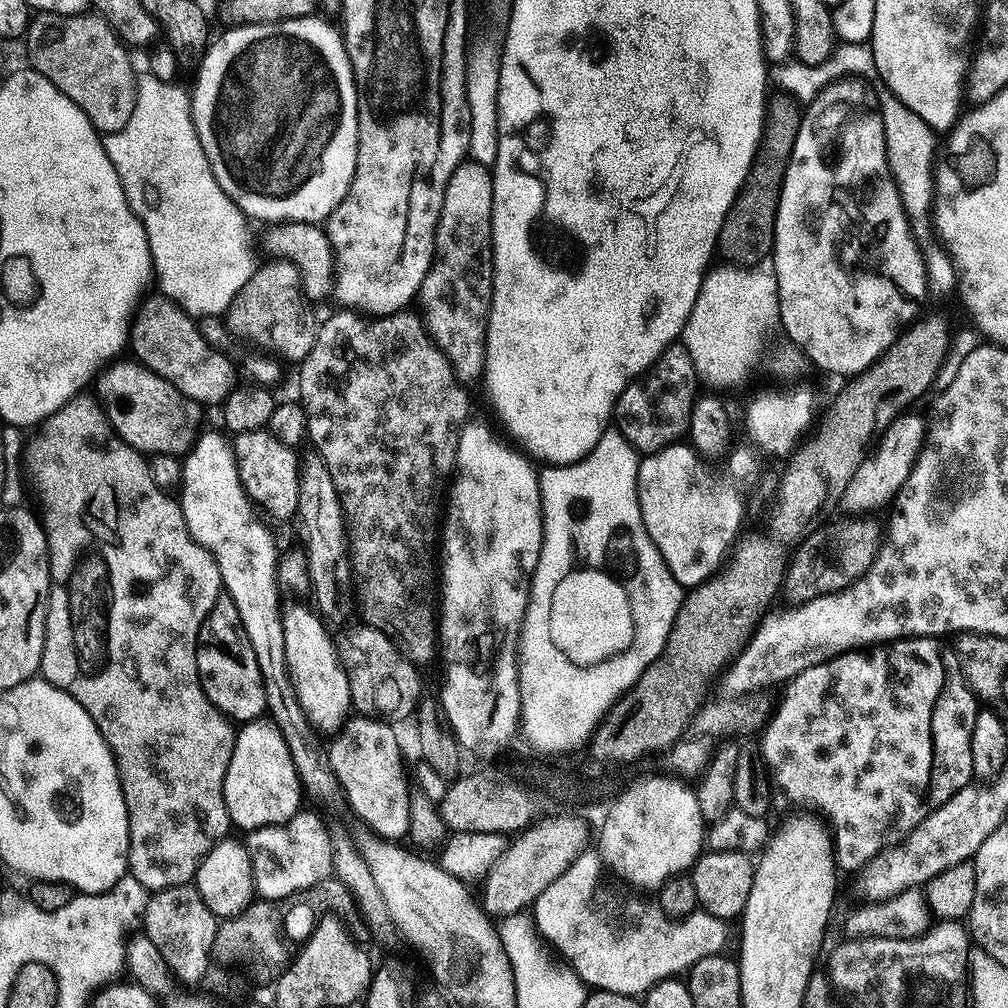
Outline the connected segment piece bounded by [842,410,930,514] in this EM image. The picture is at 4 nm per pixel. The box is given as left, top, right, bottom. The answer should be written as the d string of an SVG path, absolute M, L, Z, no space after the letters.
M909 410L890 422L887 430L865 455L858 470L854 470L854 478L850 478L842 494L842 500L848 503L847 511L852 514L872 514L877 511L875 508L882 507L887 500L895 501L900 494L900 487L906 482L906 478L910 478L910 470L916 465L916 460L924 449L929 431L929 425L924 425L923 418L916 410Z

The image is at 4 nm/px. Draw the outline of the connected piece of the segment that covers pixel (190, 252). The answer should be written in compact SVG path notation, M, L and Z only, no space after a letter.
M151 74L141 75L134 114L130 114L130 122L126 122L122 130L103 137L104 149L110 162L114 162L114 170L118 170L130 210L134 210L144 227L154 280L160 283L159 291L193 318L220 318L227 313L238 290L246 286L256 271L258 259L252 253L249 217L228 197L226 190L218 186L218 178L214 178L210 170L206 150L202 150L202 142L198 142L189 89L178 85L176 82L164 84Z

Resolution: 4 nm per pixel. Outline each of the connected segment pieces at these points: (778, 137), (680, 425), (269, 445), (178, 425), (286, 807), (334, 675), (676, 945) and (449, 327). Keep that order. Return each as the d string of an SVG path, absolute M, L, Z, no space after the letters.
M780 94L771 101L768 115L764 123L764 137L760 141L760 148L756 154L752 170L748 175L743 190L736 197L730 211L725 213L722 226L716 233L716 252L721 261L735 267L752 267L765 259L772 250L773 238L776 235L777 208L780 205L781 187L784 185L785 172L789 166L789 156L793 153L794 142L798 138L798 130L802 119L801 109L796 100Z
M672 342L653 359L650 367L639 378L631 381L614 400L614 428L632 443L637 453L660 452L667 444L675 444L687 433L690 410L698 395L698 377L690 362L690 354L683 343Z
M267 430L258 432L237 432L234 436L234 451L236 453L236 465L238 474L242 478L242 484L248 497L257 509L263 510L268 516L292 520L298 513L298 490L300 489L301 457L296 448L286 446L274 438L274 434Z
M124 359L108 364L94 380L95 395L108 415L113 430L128 445L145 454L161 452L180 456L187 453L202 426L201 405L186 398L182 390L178 390L170 382L166 382L166 378L154 374L135 359Z
M268 718L247 721L237 731L234 754L230 754L230 766L224 779L229 821L243 830L284 824L301 811L300 796L298 770L294 770L294 758L290 758L290 746L286 746L282 730Z
M304 604L283 605L282 630L286 634L286 666L294 682L294 694L298 694L298 702L302 702L302 710L309 724L321 733L330 734L347 719L352 708L350 682L340 661L337 641L334 636L332 640L331 634L324 629L325 621L309 605L308 608Z
M580 851L578 858L574 858L572 865L570 865L558 879L554 882L550 882L550 886L546 886L546 890L542 890L542 894L537 898L534 905L534 925L537 933L539 933L545 941L548 939L549 942L560 951L561 958L568 963L565 965L567 965L567 967L575 973L575 976L589 989L602 992L617 992L618 994L626 994L627 996L640 998L643 997L644 993L652 989L658 981L679 977L681 974L687 973L688 969L694 966L694 962L698 962L707 956L719 956L727 949L724 947L728 944L729 921L714 918L710 913L703 910L691 912L688 916L670 918L667 913L660 909L659 903L657 903L655 899L647 900L647 898L644 897L647 895L641 894L639 891L633 890L628 886L619 886L620 888L615 888L614 885L607 884L607 882L604 881L603 874L605 875L602 871L602 861L599 851Z
M468 158L450 176L446 194L442 198L442 214L436 227L436 252L432 265L422 282L418 302L424 306L422 318L432 340L444 351L460 383L472 386L484 374L486 344L488 338L488 315L492 309L492 203L494 186L492 174L487 167Z

